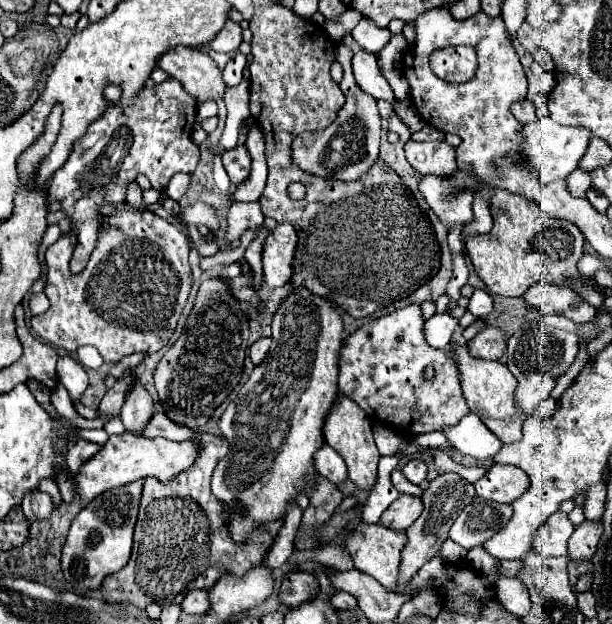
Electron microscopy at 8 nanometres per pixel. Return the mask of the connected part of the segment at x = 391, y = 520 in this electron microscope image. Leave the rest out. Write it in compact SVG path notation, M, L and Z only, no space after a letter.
M398 496L382 514L380 524L392 530L406 530L422 512L422 500L416 496Z

